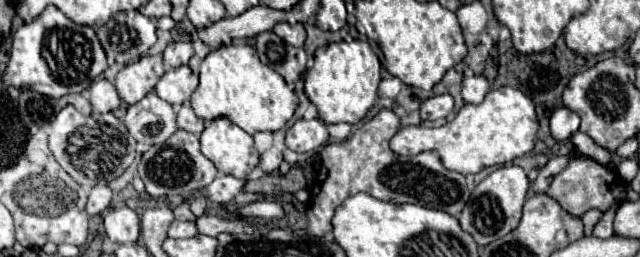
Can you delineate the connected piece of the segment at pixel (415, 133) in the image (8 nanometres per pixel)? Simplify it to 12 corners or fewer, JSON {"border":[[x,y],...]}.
{"border":[[490,90],[440,128],[406,126],[394,154],[436,150],[476,174],[534,150],[534,102]]}

